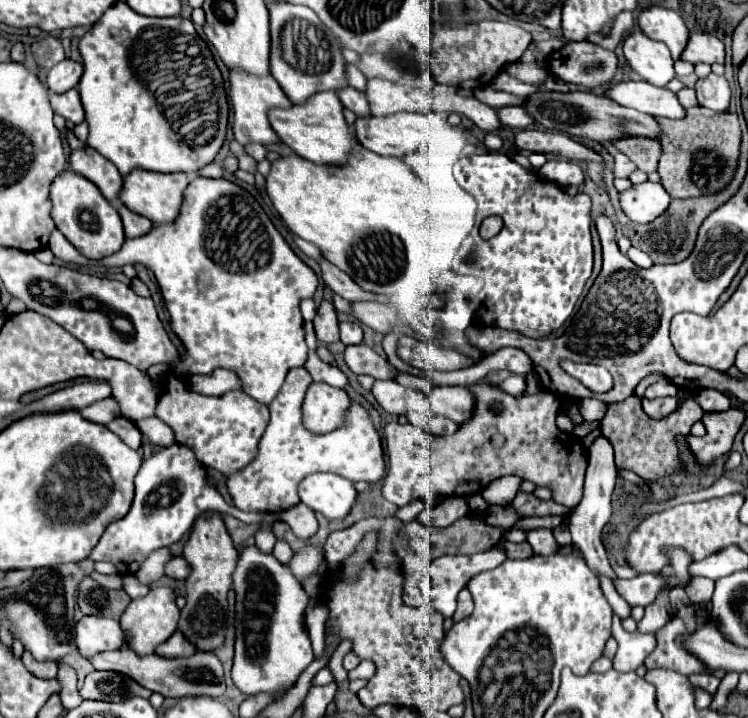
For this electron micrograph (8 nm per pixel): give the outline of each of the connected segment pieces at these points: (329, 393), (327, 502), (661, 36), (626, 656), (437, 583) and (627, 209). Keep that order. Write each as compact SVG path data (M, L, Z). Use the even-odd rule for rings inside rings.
M313 382L303 402L305 428L317 434L333 432L337 430L337 426L345 424L345 414L349 406L351 400L345 390L333 388L329 384Z
M309 474L297 488L299 500L327 518L345 518L355 504L357 490L339 474Z
M649 6L641 10L637 22L639 22L639 28L649 38L663 42L671 50L673 58L679 60L687 44L689 30L677 12L663 6Z
M613 616L613 638L617 640L619 648L613 658L613 668L617 672L631 672L643 664L645 656L651 654L655 648L655 638L651 634L629 634L621 628L621 618Z
M491 548L487 552L471 554L471 556L441 556L435 558L429 566L431 584L433 584L433 600L431 606L439 610L445 618L451 618L457 608L457 594L467 582L483 570L497 568L505 560L505 552L501 548Z
M643 182L633 184L629 190L619 194L621 210L633 222L653 222L653 218L661 216L671 202L671 196L665 192L661 184Z

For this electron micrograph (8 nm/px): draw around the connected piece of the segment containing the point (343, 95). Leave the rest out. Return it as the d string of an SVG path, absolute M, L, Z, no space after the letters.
M345 86L345 90L337 92L339 100L343 102L345 108L349 108L351 112L355 112L357 116L367 116L369 114L369 106L367 106L367 98L363 92L353 90L351 86Z

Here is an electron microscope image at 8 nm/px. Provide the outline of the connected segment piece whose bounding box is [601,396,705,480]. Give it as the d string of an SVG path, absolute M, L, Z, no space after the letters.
M631 396L625 402L609 404L607 416L601 420L601 434L611 440L611 446L615 450L617 468L631 470L637 476L647 478L647 480L657 480L657 478L663 478L665 474L673 474L673 472L681 470L675 436L679 432L689 432L689 426L699 422L703 418L703 414L705 412L701 410L701 406L697 406L695 398L685 396L677 404L677 410L673 410L665 418L655 420L643 412L641 400L637 396Z

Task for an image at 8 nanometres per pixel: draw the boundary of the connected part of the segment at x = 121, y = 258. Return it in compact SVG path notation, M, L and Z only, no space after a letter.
M193 178L185 188L181 214L177 214L171 224L153 226L149 234L125 240L123 248L117 254L101 262L91 262L83 258L59 230L51 234L47 248L63 262L103 266L125 266L141 262L151 268L171 316L171 330L185 348L185 354L181 354L177 362L171 364L171 372L179 378L211 374L215 368L233 370L235 374L239 374L241 390L245 394L249 394L261 404L269 404L281 390L287 372L307 362L305 328L299 312L299 302L315 294L317 276L287 246L287 242L275 230L257 200L225 178Z

